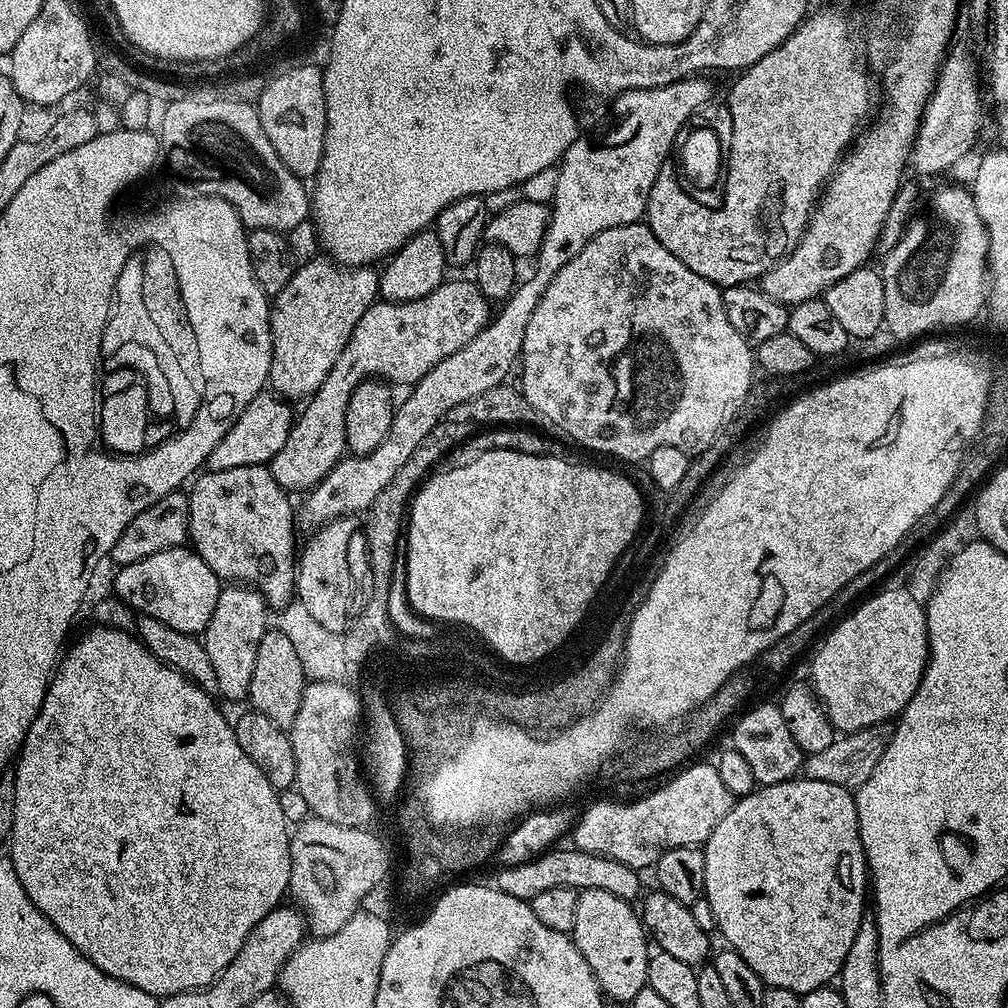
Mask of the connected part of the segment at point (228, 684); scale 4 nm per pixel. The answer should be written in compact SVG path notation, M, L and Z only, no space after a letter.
M224 586L218 594L218 606L204 627L202 643L214 668L216 692L228 700L247 701L250 678L254 678L254 658L258 658L258 642L269 631L268 608L263 596L251 586Z

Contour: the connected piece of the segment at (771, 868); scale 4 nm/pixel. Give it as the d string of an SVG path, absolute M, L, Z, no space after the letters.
M793 778L775 784L765 784L757 787L749 796L739 797L733 803L732 809L722 818L722 822L714 826L714 834L710 834L710 838L702 847L706 858L703 897L708 900L713 911L718 932L724 935L723 943L738 954L742 954L750 970L754 970L754 974L758 974L758 978L762 978L769 988L782 986L782 990L794 990L803 994L831 985L839 977L842 962L846 962L846 954L850 954L850 946L854 946L854 934L858 934L858 926L866 918L864 892L866 896L870 888L870 873L864 847L860 841L855 795L842 786L807 778Z

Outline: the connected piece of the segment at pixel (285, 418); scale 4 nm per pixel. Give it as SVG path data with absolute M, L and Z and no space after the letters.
M265 390L256 395L248 403L246 410L238 414L238 418L226 430L226 434L210 450L208 455L207 471L234 470L234 466L267 465L286 446L286 438L290 434L294 423L294 408L287 399L281 398L271 391Z

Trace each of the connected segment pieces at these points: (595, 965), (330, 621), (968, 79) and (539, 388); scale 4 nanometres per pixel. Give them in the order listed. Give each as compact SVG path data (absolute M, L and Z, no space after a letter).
M585 888L580 892L578 911L574 913L571 938L595 974L601 993L609 1001L630 1002L648 982L650 937L643 919L632 907L629 901L623 900L618 894Z
M355 515L341 516L311 533L308 541L303 541L298 552L295 599L326 630L347 633L350 628L348 615L352 612L352 564L348 561L348 551L352 548L352 535L358 532Z
M959 42L953 43L940 67L916 135L916 145L912 147L911 163L922 175L936 176L954 167L975 146L980 136L980 80L982 84L971 50Z
M641 222L602 230L602 234L590 238L590 242L586 242L586 246L582 246L582 250L578 250L578 254L574 254L574 258L570 258L558 274L554 274L526 325L526 338L522 342L518 361L518 387L526 402L534 406L537 417L544 419L545 416L554 427L561 428L569 436L569 441L577 440L582 447L593 448L596 452L609 452L623 462L644 462L650 453L658 450L658 446L678 446L678 450L689 454L706 450L722 426L744 408L748 391L754 387L752 368L754 372L753 345L744 340L734 326L730 326L721 289L702 278L702 274L694 274L686 262L678 262L678 258L674 258L674 254L670 254L658 238L654 238L647 223Z

